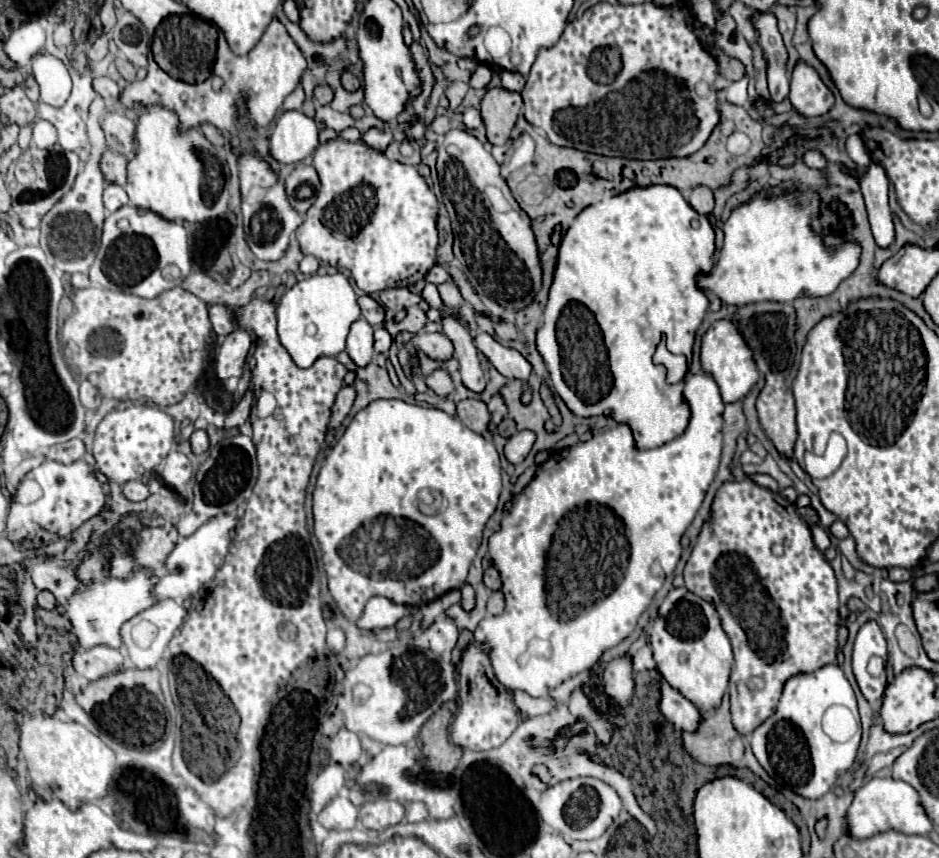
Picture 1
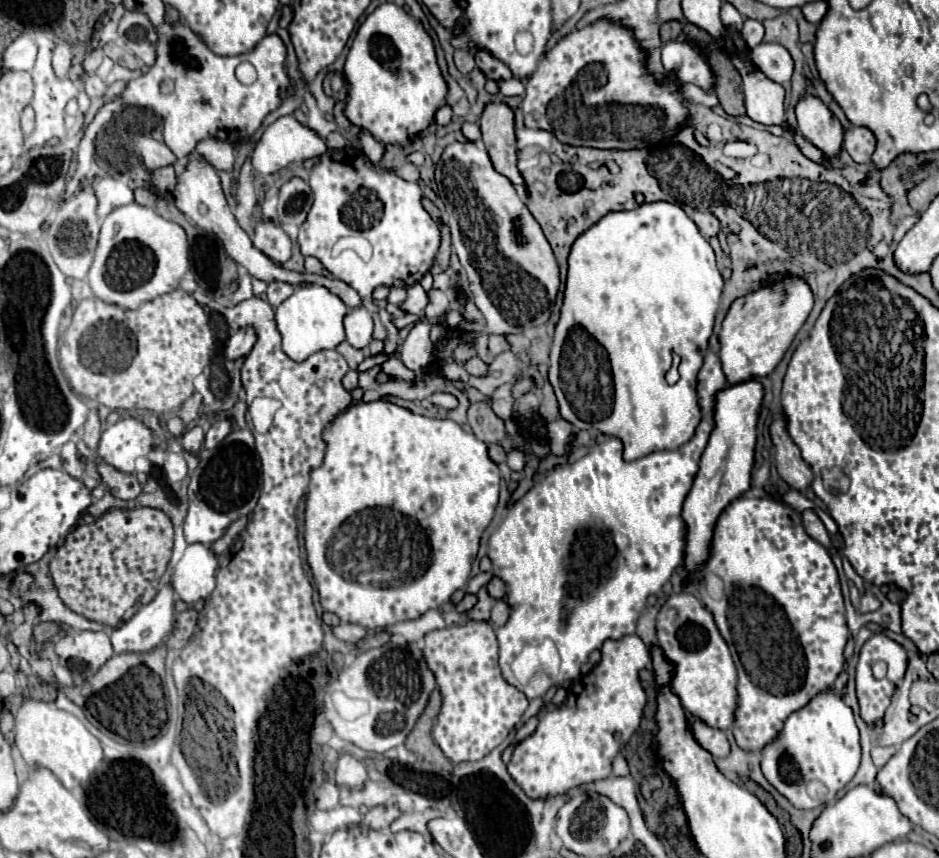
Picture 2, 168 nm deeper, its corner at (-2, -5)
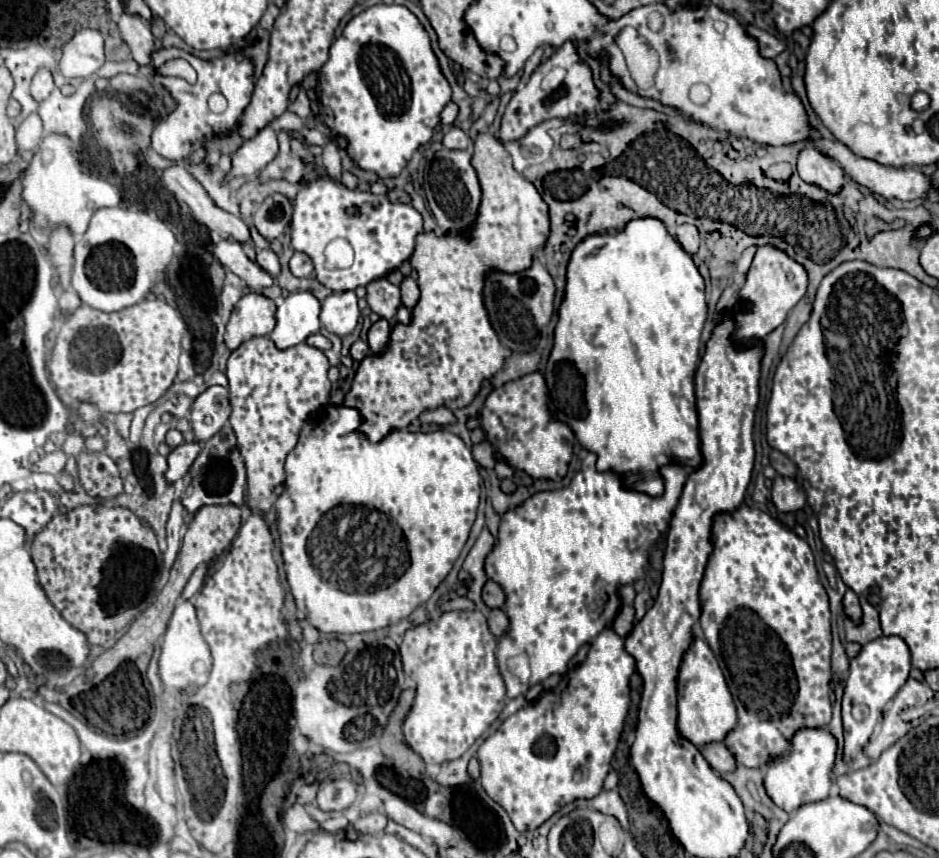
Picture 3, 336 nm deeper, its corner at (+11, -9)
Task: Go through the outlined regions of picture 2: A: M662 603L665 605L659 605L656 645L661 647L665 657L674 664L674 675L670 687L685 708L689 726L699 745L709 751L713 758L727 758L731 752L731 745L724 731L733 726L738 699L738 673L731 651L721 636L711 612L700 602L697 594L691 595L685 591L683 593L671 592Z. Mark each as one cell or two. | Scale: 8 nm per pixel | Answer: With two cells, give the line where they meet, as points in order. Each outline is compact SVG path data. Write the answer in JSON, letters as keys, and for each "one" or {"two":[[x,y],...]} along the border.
{"A":{"two":[[686,714],[692,714],[710,726],[720,728],[723,731]]}}

